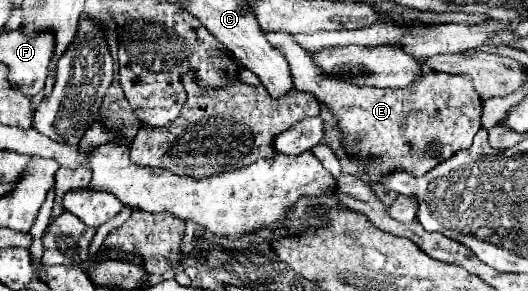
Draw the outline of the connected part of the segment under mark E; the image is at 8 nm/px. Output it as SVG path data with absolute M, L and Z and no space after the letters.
M264 32L266 40L270 42L272 48L280 50L282 56L286 58L292 74L292 84L302 90L302 92L312 92L322 104L328 104L336 118L340 120L340 130L344 138L344 148L350 154L360 154L360 156L378 156L382 162L376 168L370 168L368 180L372 184L380 182L380 174L396 168L404 168L416 176L426 174L434 166L438 166L442 160L448 160L452 154L458 150L472 146L474 134L482 128L480 126L480 112L482 112L482 98L476 92L472 78L466 74L446 74L446 72L430 72L416 82L416 86L406 86L406 88L368 88L368 86L352 86L350 82L340 82L340 78L334 78L330 74L324 74L320 66L316 66L312 54L304 48L300 48L294 42L292 34L284 32Z

